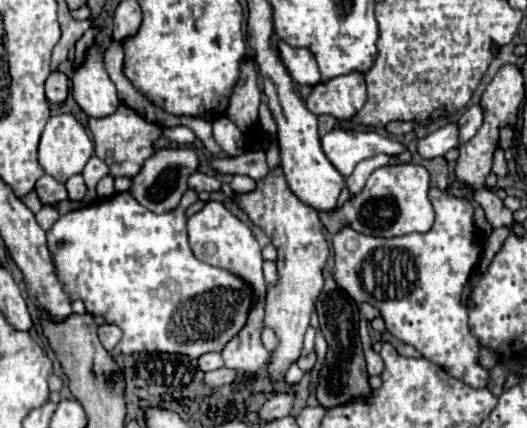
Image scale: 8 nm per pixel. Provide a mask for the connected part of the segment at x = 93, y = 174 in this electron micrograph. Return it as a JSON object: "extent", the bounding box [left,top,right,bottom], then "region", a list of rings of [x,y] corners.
{"extent":[82,155,108,204],"region":[[[93,155],[82,170],[82,176],[84,176],[84,182],[88,186],[86,190],[86,196],[82,198],[82,204],[90,204],[92,200],[96,200],[96,184],[100,178],[104,178],[108,174],[108,166],[100,160],[96,155]]]}

